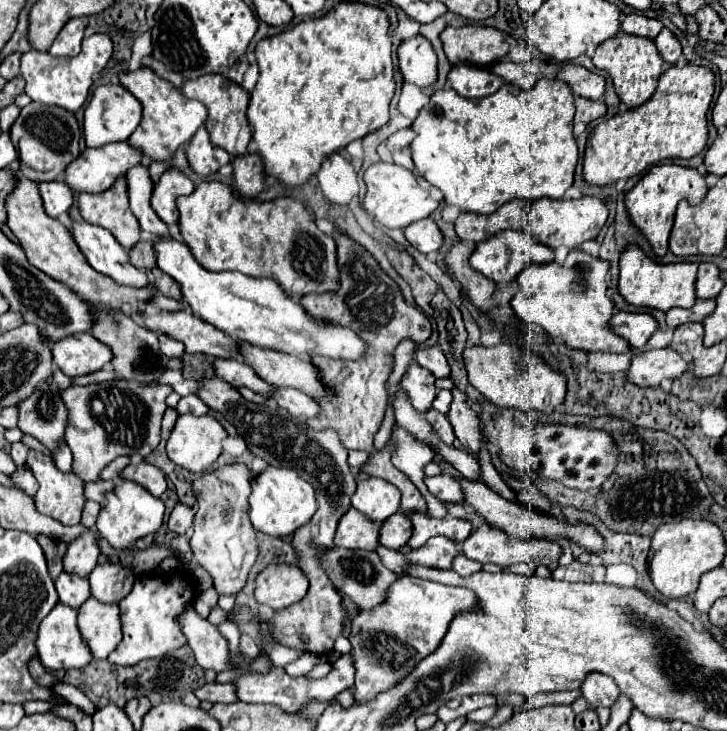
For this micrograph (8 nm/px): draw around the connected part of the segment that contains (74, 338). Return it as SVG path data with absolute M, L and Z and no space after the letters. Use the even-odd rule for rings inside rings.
M75 333L71 337L65 337L57 341L51 351L55 365L67 377L99 371L113 357L111 349L105 343L97 341L91 333Z

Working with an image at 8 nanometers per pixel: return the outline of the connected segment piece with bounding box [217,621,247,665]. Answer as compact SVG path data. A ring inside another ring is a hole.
M223 621L223 623L217 625L217 629L219 629L219 633L229 641L229 649L231 649L233 661L235 661L237 665L247 663L247 661L243 661L243 659L239 659L239 653L237 653L237 645L239 645L239 629L237 629L237 625L231 623L231 621Z

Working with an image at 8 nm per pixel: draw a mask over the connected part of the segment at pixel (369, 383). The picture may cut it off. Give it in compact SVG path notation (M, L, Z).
M335 229L335 243L337 243L339 289L337 291L327 291L327 293L307 293L307 295L299 297L299 303L311 315L319 315L323 319L335 319L341 325L347 325L349 329L355 329L355 333L361 333L361 337L369 343L369 349L367 349L367 357L361 357L359 361L327 361L325 357L311 359L315 365L319 365L319 369L323 369L325 383L327 385L335 385L335 389L339 389L339 397L335 397L335 401L329 401L329 399L327 401L319 401L323 405L323 413L315 421L307 421L307 425L317 429L317 431L325 431L325 429L335 431L345 449L363 449L363 451L367 451L369 453L369 461L363 465L361 471L393 483L401 492L401 511L427 511L425 499L419 493L419 489L411 483L411 479L403 471L399 471L391 463L391 453L395 449L395 443L387 441L387 445L377 451L375 445L373 445L373 437L375 437L375 433L379 431L379 427L383 423L383 415L385 415L385 407L387 407L385 381L387 381L387 377L391 373L391 367L393 367L393 357L391 355L393 355L395 347L399 345L401 339L413 339L415 343L423 343L431 335L431 323L429 323L429 319L427 319L427 315L423 311L419 311L417 307L411 307L411 305L405 303L399 285L379 267L377 259L363 245L353 241L347 233L341 233L339 229Z

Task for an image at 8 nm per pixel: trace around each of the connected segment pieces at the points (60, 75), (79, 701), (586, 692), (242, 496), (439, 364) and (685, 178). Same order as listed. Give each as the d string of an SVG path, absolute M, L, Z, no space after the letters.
M95 33L91 37L83 39L83 49L75 57L53 57L49 53L41 53L37 49L31 49L21 55L21 75L25 77L25 93L43 105L57 105L67 109L69 113L75 113L89 97L89 87L93 83L93 73L101 71L107 61L111 59L113 45L109 35Z
M57 681L52 689L55 693L67 699L70 704L77 706L84 713L93 715L95 712L96 709L92 701L82 691L79 691L77 687Z
M587 673L585 681L581 683L581 695L589 701L591 707L609 707L613 705L615 697L619 697L619 689L611 677L603 673Z
M225 465L225 467L219 467L219 469L199 477L193 483L197 513L195 513L195 533L191 537L191 549L193 549L199 565L205 567L207 573L213 577L213 583L215 583L215 589L219 595L229 595L229 593L241 591L241 587L245 585L247 573L253 567L257 553L259 553L257 541L255 541L255 531L249 521L249 503L247 503L247 497L251 493L251 477L253 475L245 465Z
M439 345L425 347L425 349L417 349L417 351L415 351L415 361L417 361L421 367L429 369L437 379L447 377L449 371L451 371L451 369L449 369L449 363L447 363L447 359L445 359L445 355L443 355L443 351L439 349Z
M663 163L651 167L639 183L625 195L625 207L633 219L633 225L637 225L649 239L653 251L657 255L665 255L667 251L667 231L671 231L671 223L675 217L675 207L681 199L687 199L691 205L699 205L709 187L705 185L703 175L697 169L691 167L681 167L675 163Z

